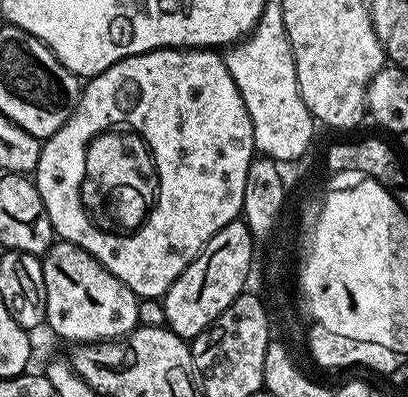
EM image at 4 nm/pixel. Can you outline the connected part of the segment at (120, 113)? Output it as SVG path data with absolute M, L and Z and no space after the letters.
M162 47L159 51L147 51L141 55L126 57L83 84L80 100L72 116L49 139L43 140L34 182L42 197L42 205L46 205L53 232L63 242L78 245L86 253L90 253L141 300L159 300L168 292L170 285L174 285L186 265L190 265L190 261L198 257L201 249L223 227L241 218L244 209L242 197L246 193L246 169L250 169L250 161L254 158L255 151L252 118L250 113L246 113L246 105L238 93L238 85L234 85L234 77L230 77L230 69L226 69L223 54L212 49Z

